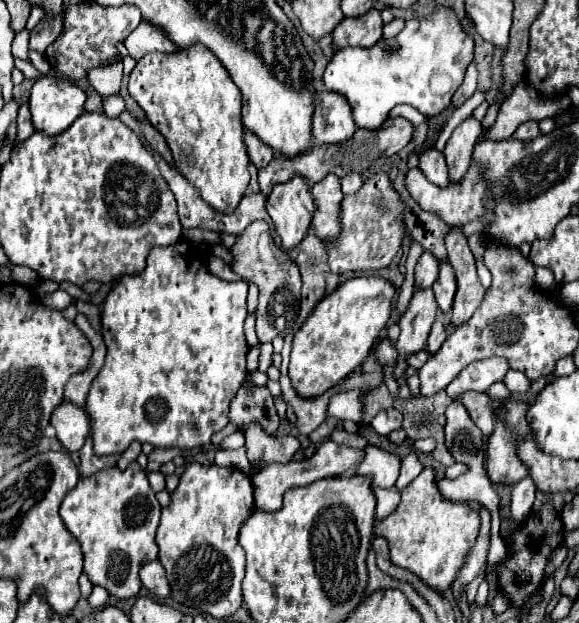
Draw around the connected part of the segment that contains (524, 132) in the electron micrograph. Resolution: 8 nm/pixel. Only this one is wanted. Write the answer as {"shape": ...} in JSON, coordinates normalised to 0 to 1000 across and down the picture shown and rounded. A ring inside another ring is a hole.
{"shape":[[[914,193],[914,196],[903,196],[893,209],[889,209],[889,222],[893,225],[900,225],[900,228],[917,228],[917,225],[924,225],[924,218],[931,218],[934,212],[931,212],[931,196],[924,196],[924,193]]]}

